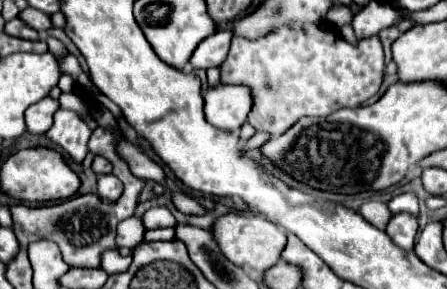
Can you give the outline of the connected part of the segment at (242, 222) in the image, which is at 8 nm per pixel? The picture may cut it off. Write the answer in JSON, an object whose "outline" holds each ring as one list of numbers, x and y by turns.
{"outline":[[228,211,216,219,216,223,212,225,210,231,212,231,212,237,214,237,220,253,230,263,234,263,236,267,248,267,254,273,264,273,266,269,276,265,280,251,286,245,286,233,278,225,274,225,272,221,268,221,260,215,248,217,238,211]]}

